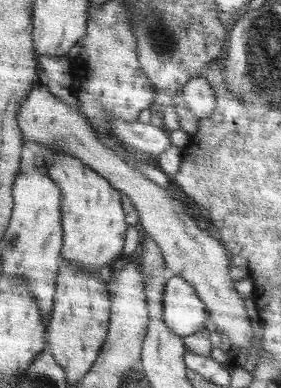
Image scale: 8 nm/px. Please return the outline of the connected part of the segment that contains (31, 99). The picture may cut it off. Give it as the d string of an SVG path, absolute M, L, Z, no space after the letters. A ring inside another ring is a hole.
M39 81L19 102L17 123L24 141L32 140L51 146L53 150L66 152L88 165L116 189L124 199L132 201L139 214L138 228L148 235L161 250L165 260L165 279L179 276L187 280L197 292L200 300L209 311L208 320L212 320L217 330L223 334L226 347L233 347L242 353L249 353L254 340L254 325L250 322L244 301L234 288L228 275L230 254L217 235L202 230L187 212L185 202L175 198L166 188L150 181L138 169L128 165L112 149L100 142L95 130L86 118L56 98L44 81Z

